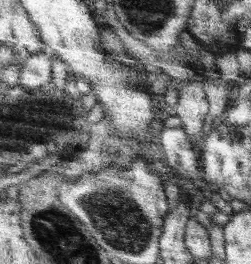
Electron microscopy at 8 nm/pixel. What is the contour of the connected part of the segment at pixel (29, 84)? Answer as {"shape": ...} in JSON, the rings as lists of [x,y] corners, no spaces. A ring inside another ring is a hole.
{"shape":[[[45,50],[24,61],[21,83],[26,90],[45,87],[54,81],[54,57],[56,57],[54,51]]]}

